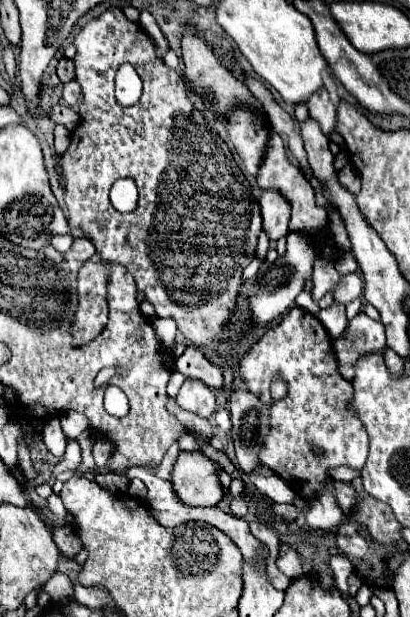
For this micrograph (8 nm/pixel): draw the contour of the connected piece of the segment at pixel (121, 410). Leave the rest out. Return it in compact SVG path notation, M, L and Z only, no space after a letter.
M107 385L104 393L104 406L110 414L124 417L129 411L129 401L124 392L114 385Z

